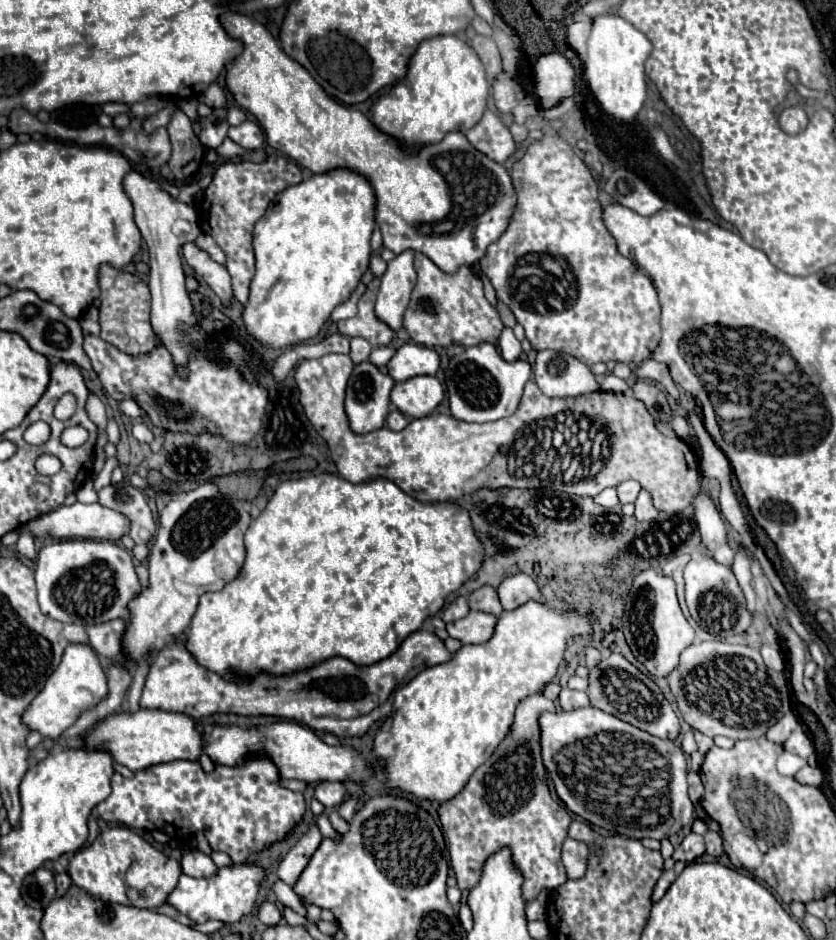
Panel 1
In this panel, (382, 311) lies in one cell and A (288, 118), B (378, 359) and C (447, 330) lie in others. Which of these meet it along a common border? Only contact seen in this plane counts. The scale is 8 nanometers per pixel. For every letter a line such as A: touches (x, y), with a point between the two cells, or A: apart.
A: touches (406, 249)
B: apart
C: touches (412, 289)

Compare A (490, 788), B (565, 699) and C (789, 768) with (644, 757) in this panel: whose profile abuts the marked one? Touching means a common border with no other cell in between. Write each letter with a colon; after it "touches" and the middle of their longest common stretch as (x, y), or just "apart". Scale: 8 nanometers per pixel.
A: touches (539, 740)
B: touches (574, 709)
C: apart

